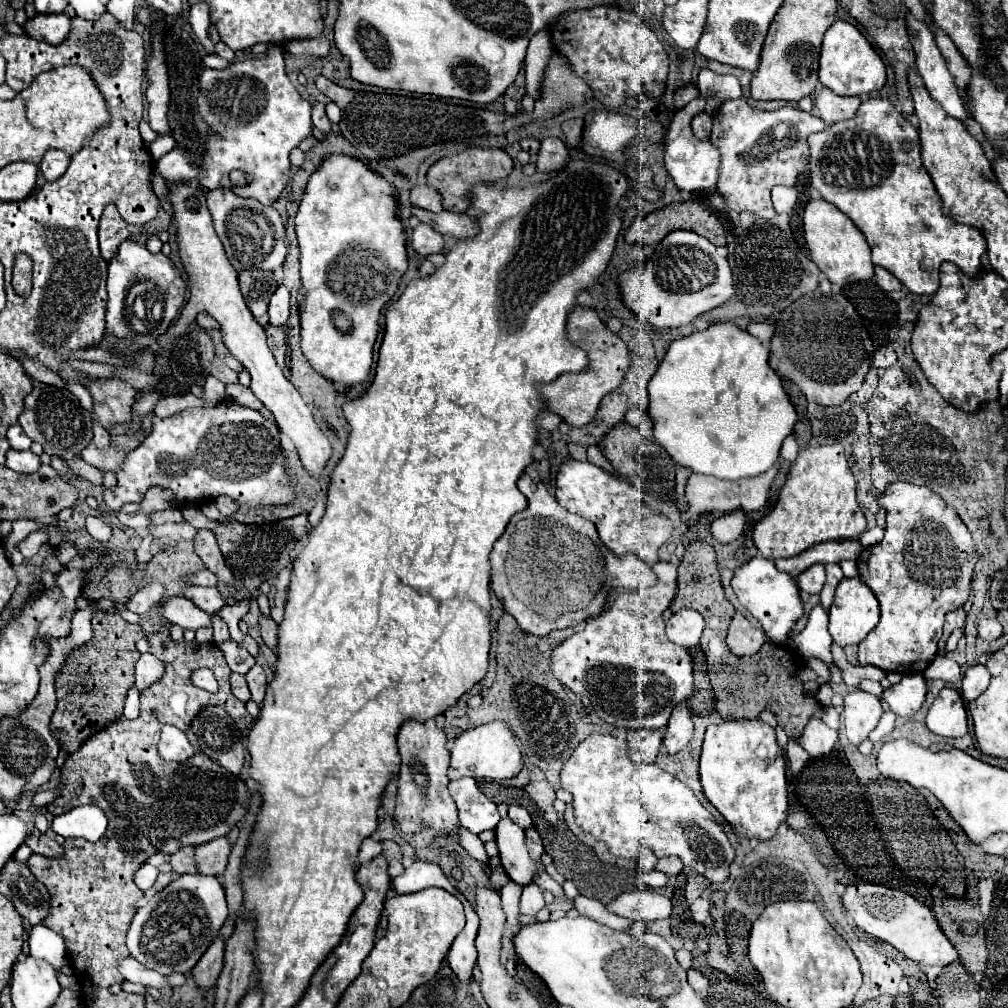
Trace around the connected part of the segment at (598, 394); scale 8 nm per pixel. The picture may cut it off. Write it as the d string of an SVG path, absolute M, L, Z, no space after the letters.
M575 306L575 310L569 314L567 338L575 346L579 346L587 352L589 368L585 372L579 372L579 374L563 374L555 382L543 384L539 388L539 392L547 400L547 410L559 414L571 426L585 426L585 424L595 420L597 408L599 408L601 400L605 398L605 394L615 392L619 388L621 380L625 378L625 374L629 372L631 350L617 334L613 334L601 322L601 318L597 316L595 310L587 310L581 306Z

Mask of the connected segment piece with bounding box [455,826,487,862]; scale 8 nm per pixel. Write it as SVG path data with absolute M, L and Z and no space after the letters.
M457 828L457 842L475 858L475 860L479 860L479 862L487 862L487 854L485 854L485 848L483 848L483 844L481 844L481 840L473 834L473 832L469 832L467 828Z

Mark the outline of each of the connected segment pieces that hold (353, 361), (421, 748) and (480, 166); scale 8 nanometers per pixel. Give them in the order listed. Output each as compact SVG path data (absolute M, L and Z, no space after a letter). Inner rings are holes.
M331 154L309 178L295 216L295 232L301 250L301 292L305 294L301 312L301 350L321 376L343 388L353 388L369 380L381 310L397 292L397 284L407 270L405 232L395 216L395 202L395 188L371 172L363 162L345 154ZM371 260L383 260L383 264L373 266Z
M435 718L419 722L405 720L397 734L397 746L401 754L401 770L399 770L399 792L397 792L397 810L395 818L399 820L401 832L413 834L423 828L433 828L443 834L449 834L459 826L457 806L449 796L449 750L445 748L447 736L441 726L437 726Z
M467 148L455 156L441 158L427 172L427 182L443 196L443 208L449 212L467 212L469 190L475 182L497 182L513 170L511 156L501 148Z

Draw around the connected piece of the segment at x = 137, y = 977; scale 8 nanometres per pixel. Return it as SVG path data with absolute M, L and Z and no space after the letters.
M135 958L121 960L119 970L121 970L121 974L125 976L127 982L137 982L137 984L143 984L143 986L153 986L153 988L171 988L169 982L167 982L167 976L161 976L159 972L145 968Z

